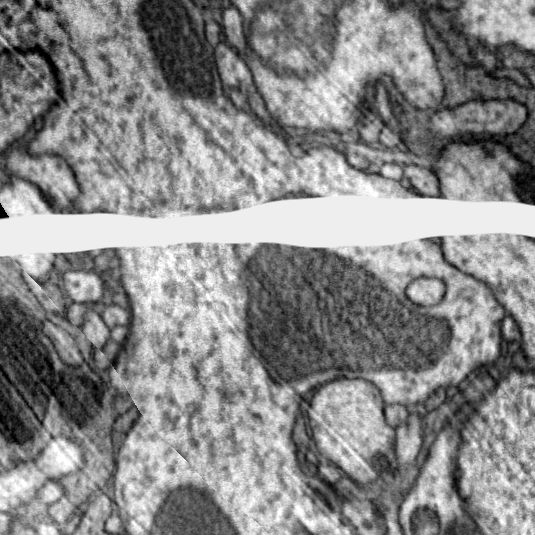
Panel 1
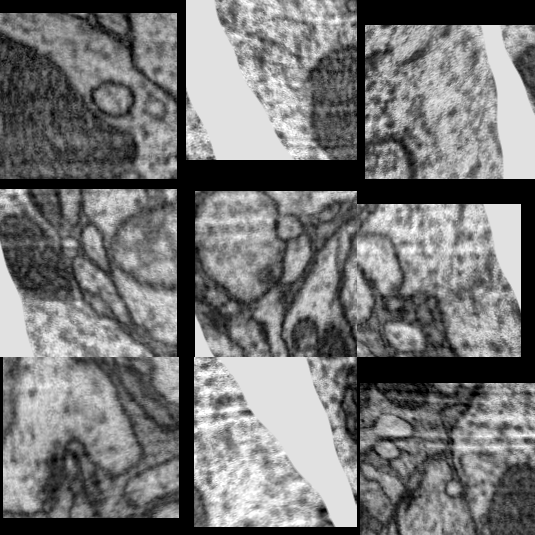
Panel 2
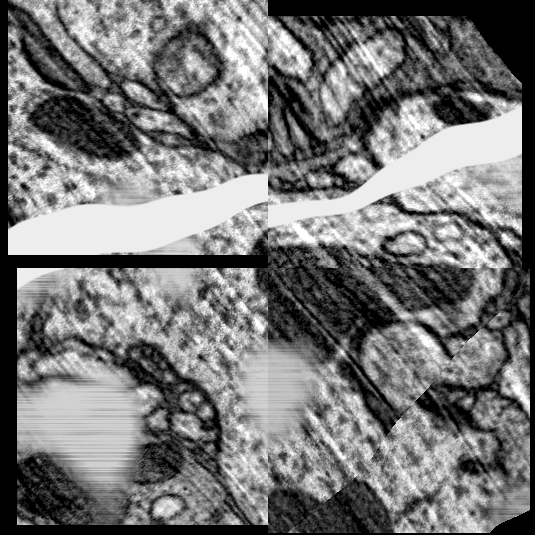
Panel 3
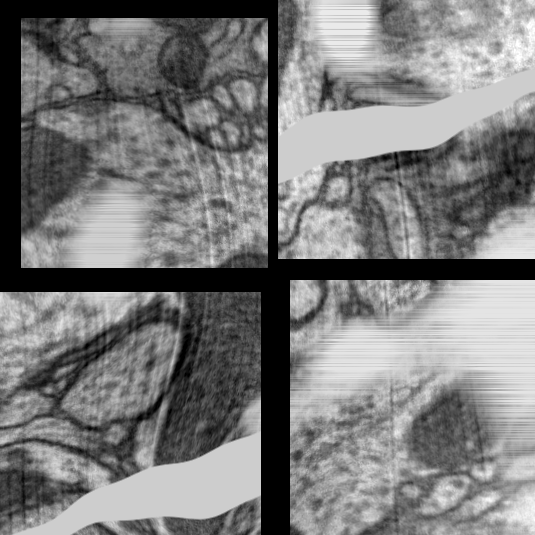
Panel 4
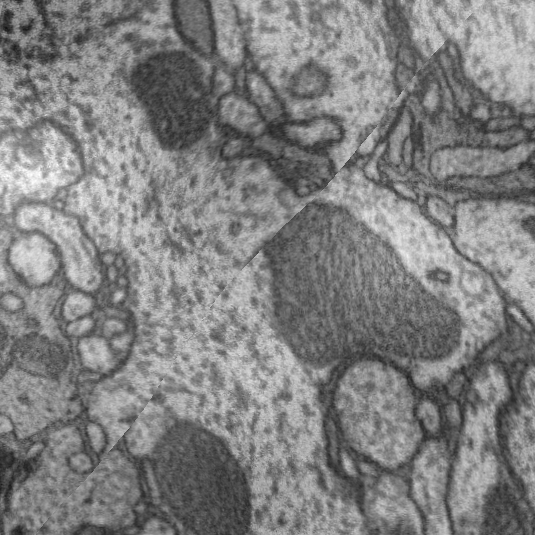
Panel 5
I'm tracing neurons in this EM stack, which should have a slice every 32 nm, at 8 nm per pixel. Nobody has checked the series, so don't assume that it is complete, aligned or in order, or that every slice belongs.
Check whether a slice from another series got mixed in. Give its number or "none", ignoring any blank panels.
none

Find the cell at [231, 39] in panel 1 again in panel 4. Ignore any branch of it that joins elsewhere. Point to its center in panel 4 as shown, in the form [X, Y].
[487, 499]

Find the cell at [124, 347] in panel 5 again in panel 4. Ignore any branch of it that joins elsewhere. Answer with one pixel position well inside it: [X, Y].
[215, 139]

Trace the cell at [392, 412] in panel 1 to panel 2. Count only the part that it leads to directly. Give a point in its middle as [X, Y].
[288, 228]

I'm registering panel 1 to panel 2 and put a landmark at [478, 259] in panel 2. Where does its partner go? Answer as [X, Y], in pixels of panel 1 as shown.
[161, 181]

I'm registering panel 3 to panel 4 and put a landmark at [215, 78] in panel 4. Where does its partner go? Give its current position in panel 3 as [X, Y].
[146, 431]

